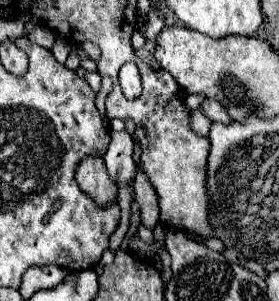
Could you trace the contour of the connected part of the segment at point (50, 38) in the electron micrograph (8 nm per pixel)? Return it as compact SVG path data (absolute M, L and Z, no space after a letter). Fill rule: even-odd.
M38 24L30 32L26 32L26 38L30 42L42 46L42 48L48 48L48 50L54 46L54 32L48 26L44 26L44 24Z

